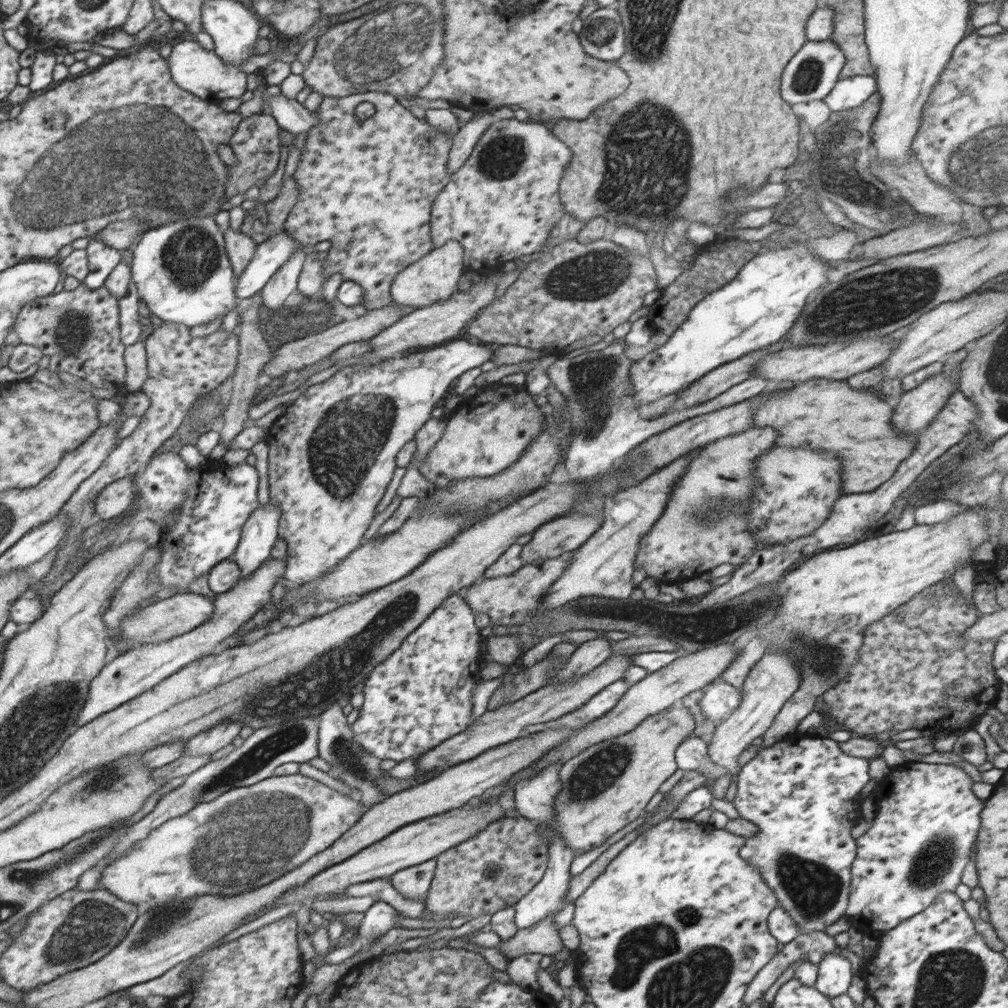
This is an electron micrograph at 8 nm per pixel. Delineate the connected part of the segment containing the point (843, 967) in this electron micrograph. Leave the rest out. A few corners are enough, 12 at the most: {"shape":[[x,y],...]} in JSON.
{"shape":[[826,954],[814,988],[828,998],[847,992],[850,960]]}

